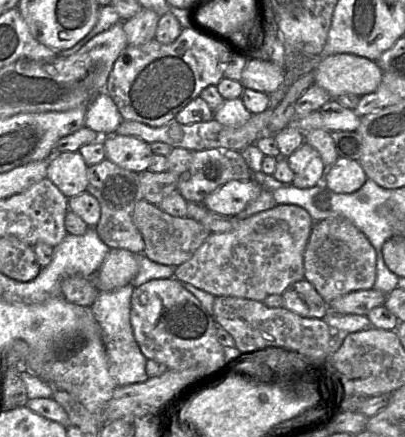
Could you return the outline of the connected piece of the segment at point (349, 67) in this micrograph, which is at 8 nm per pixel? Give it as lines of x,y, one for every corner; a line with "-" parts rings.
339,53
322,58
314,70
314,84
327,91
331,99
344,94
363,96
377,89
382,75
376,61

